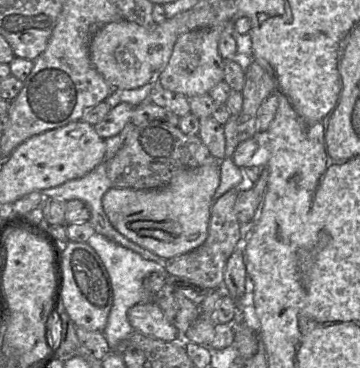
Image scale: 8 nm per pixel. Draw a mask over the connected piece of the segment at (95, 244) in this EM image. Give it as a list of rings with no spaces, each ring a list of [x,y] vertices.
[[[99,233],[92,235],[87,243],[96,251],[110,278],[113,302],[108,315],[107,324],[102,331],[109,349],[115,348],[134,329],[128,321],[128,310],[139,303],[149,303],[150,292],[144,291],[143,279],[151,273],[165,273],[165,268],[156,262],[146,260],[138,253],[123,247]]]

